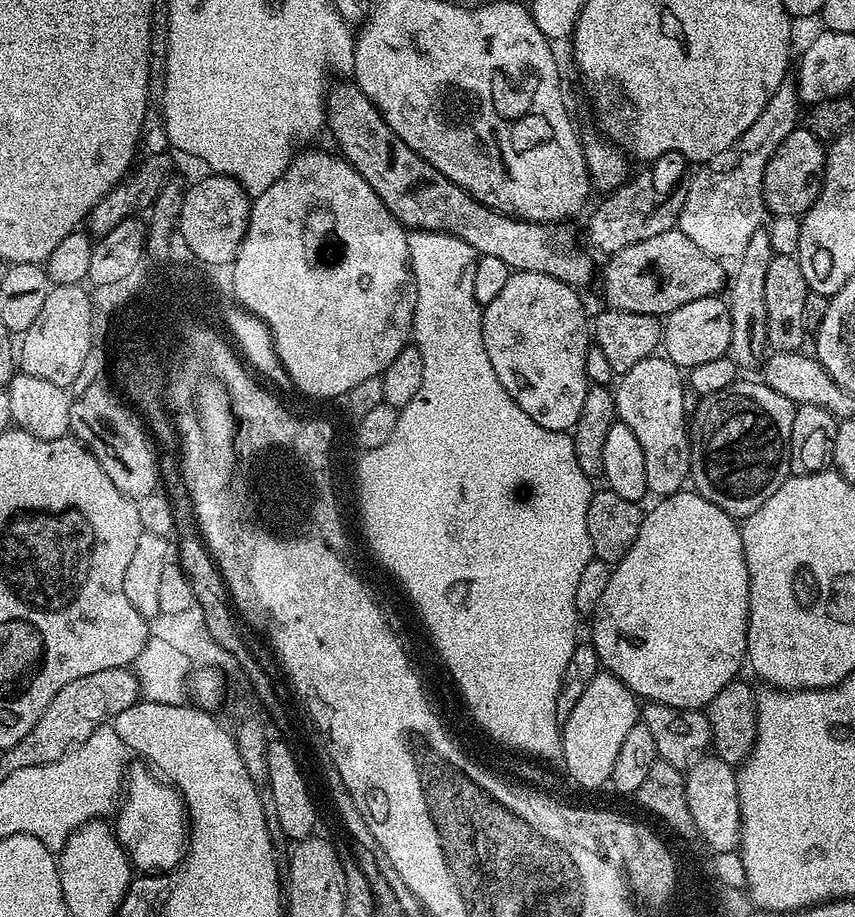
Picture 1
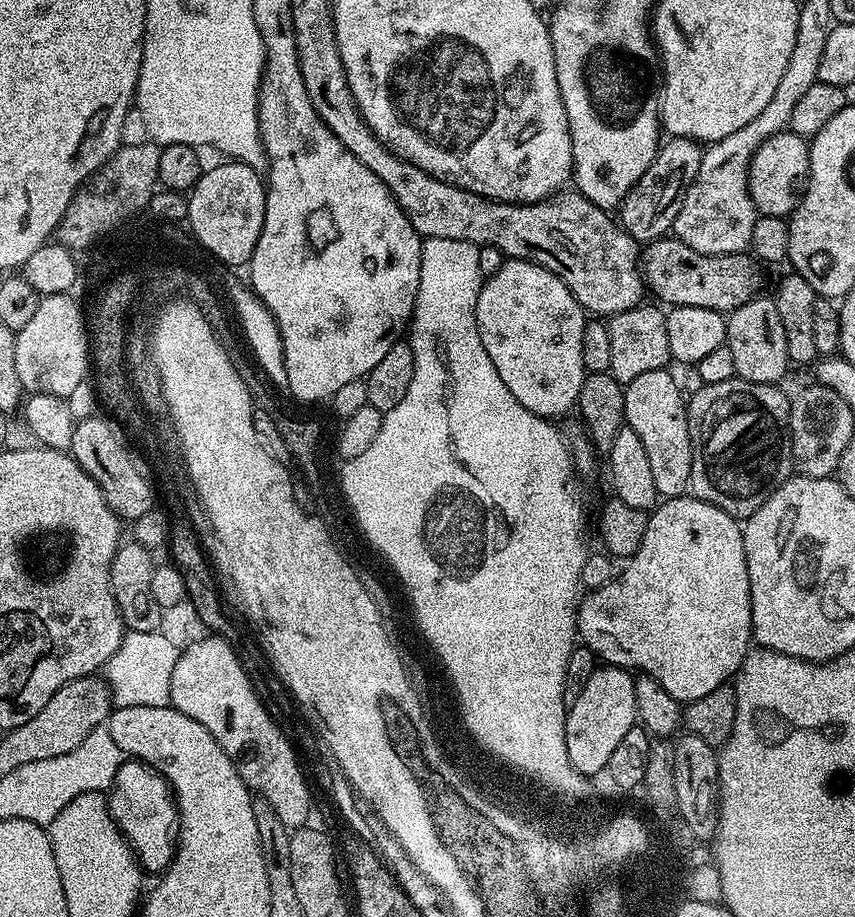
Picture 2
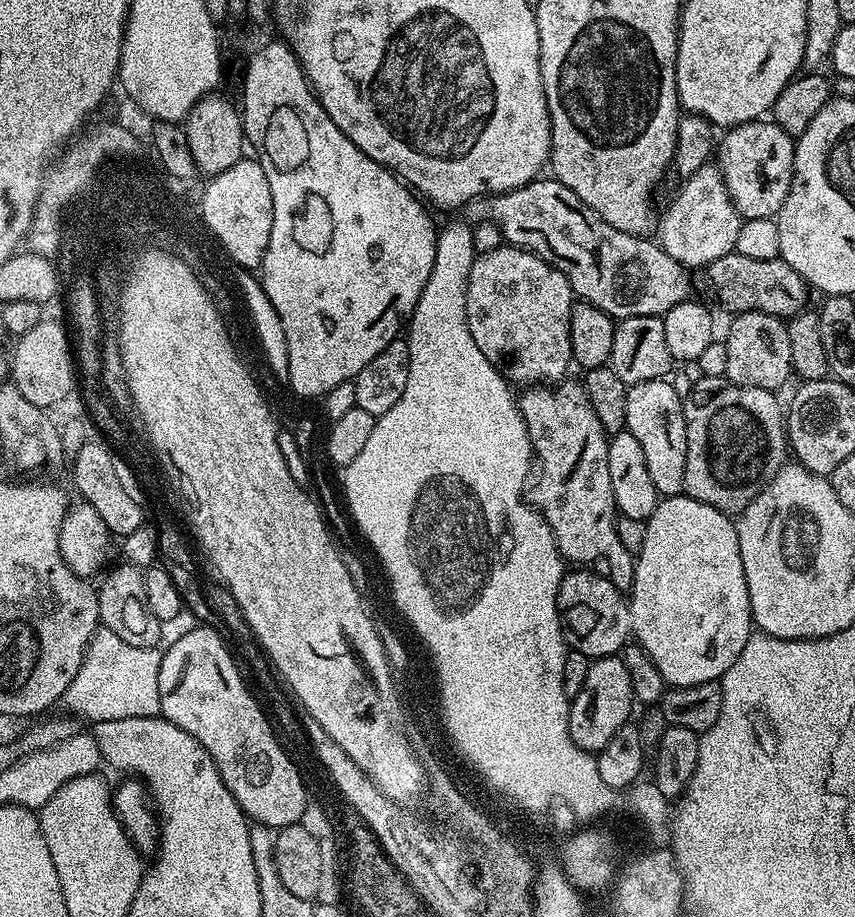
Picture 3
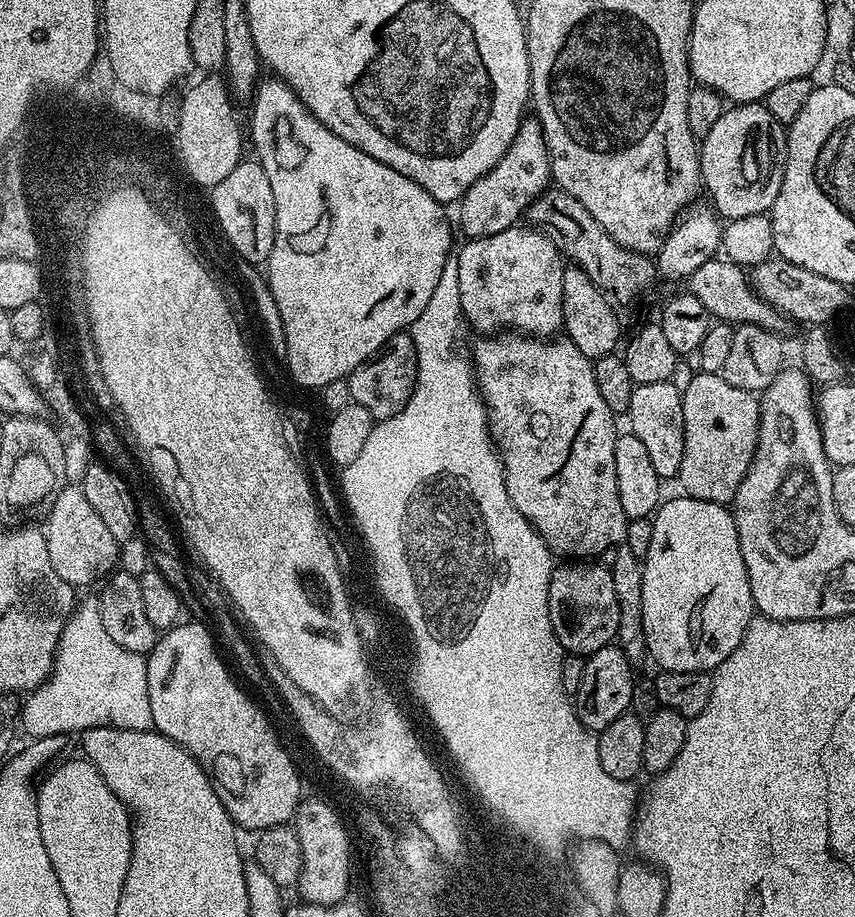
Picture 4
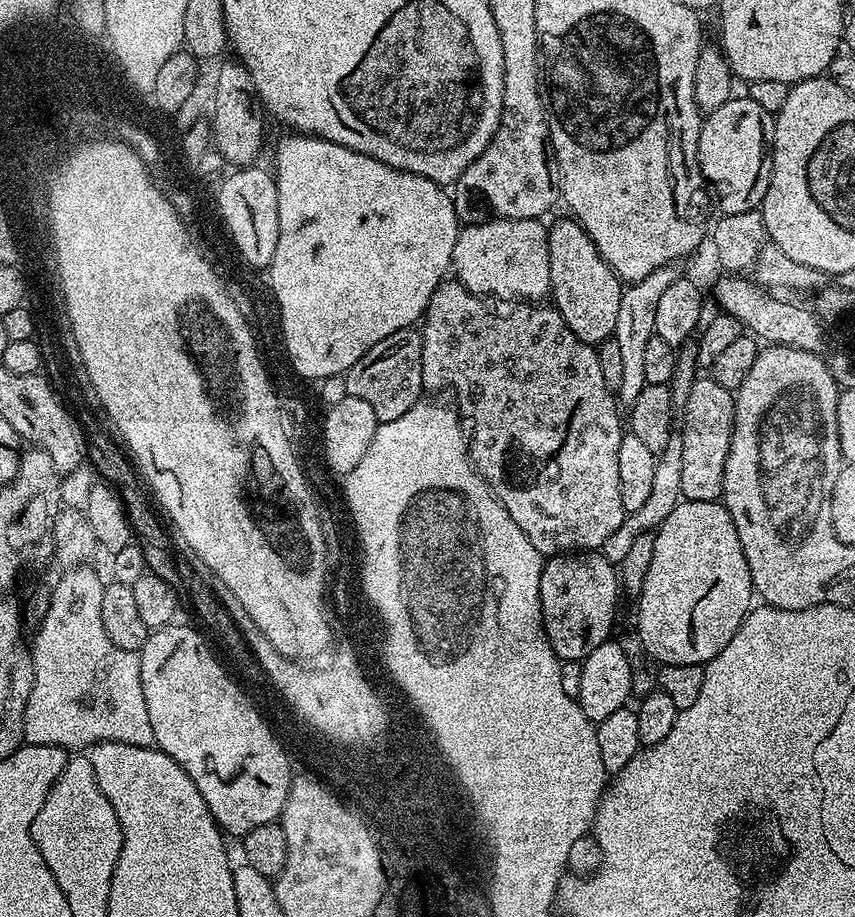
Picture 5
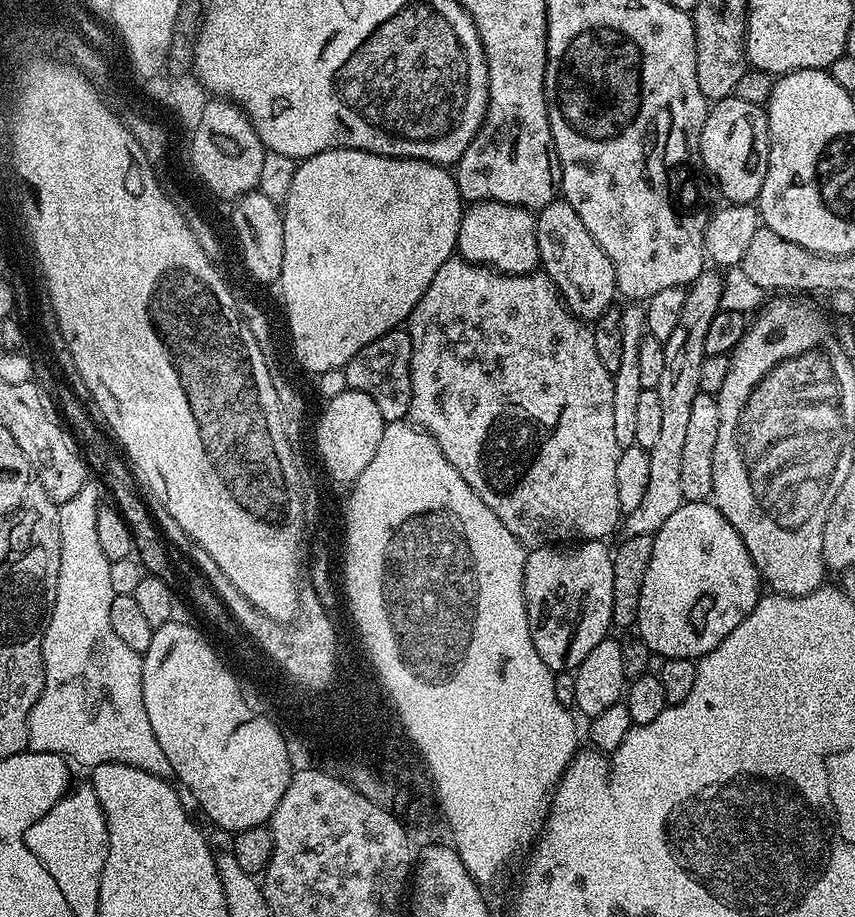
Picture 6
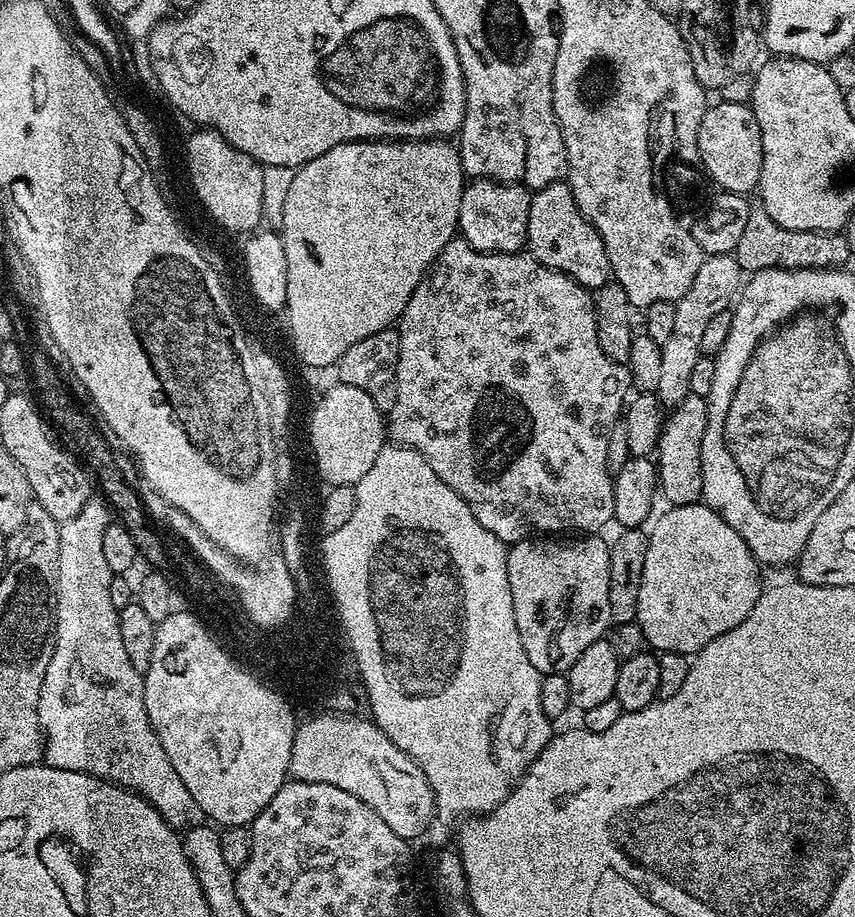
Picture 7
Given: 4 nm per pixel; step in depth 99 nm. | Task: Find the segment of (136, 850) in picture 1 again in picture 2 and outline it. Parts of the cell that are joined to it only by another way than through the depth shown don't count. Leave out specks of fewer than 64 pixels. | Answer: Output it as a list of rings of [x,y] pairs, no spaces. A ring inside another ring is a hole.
[[[125,759],[114,778],[107,804],[114,822],[135,853],[141,869],[148,874],[167,872],[172,865],[178,843],[176,797],[172,795],[168,781],[144,761]]]

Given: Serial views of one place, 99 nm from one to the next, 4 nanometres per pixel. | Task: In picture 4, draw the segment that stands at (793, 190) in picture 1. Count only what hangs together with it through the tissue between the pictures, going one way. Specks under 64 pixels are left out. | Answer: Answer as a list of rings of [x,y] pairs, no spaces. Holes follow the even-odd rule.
[[[763,103],[737,104],[725,107],[724,113],[710,126],[710,130],[698,144],[700,178],[703,191],[708,191],[711,207],[725,221],[750,218],[750,214],[765,214],[778,196],[780,183],[784,180],[784,169],[778,166],[782,144],[776,141],[778,125]]]

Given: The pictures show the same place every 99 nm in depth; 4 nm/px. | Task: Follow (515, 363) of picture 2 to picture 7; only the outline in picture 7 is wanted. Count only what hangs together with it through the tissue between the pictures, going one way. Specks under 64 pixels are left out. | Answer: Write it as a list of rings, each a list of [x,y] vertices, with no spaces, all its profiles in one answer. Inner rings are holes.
[[[476,178],[465,187],[462,206],[458,210],[459,235],[474,250],[479,252],[518,252],[528,243],[528,223],[530,222],[530,202],[532,192],[520,182],[501,182],[496,178]]]

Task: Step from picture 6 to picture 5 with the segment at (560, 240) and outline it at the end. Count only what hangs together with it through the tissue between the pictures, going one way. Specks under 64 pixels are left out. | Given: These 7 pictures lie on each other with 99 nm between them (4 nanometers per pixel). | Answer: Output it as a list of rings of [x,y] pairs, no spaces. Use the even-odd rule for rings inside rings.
[[[567,219],[547,225],[552,283],[550,300],[578,339],[598,346],[604,340],[613,339],[614,322],[618,322],[618,302],[622,302],[624,288],[620,277],[601,258],[599,250],[579,220]]]

